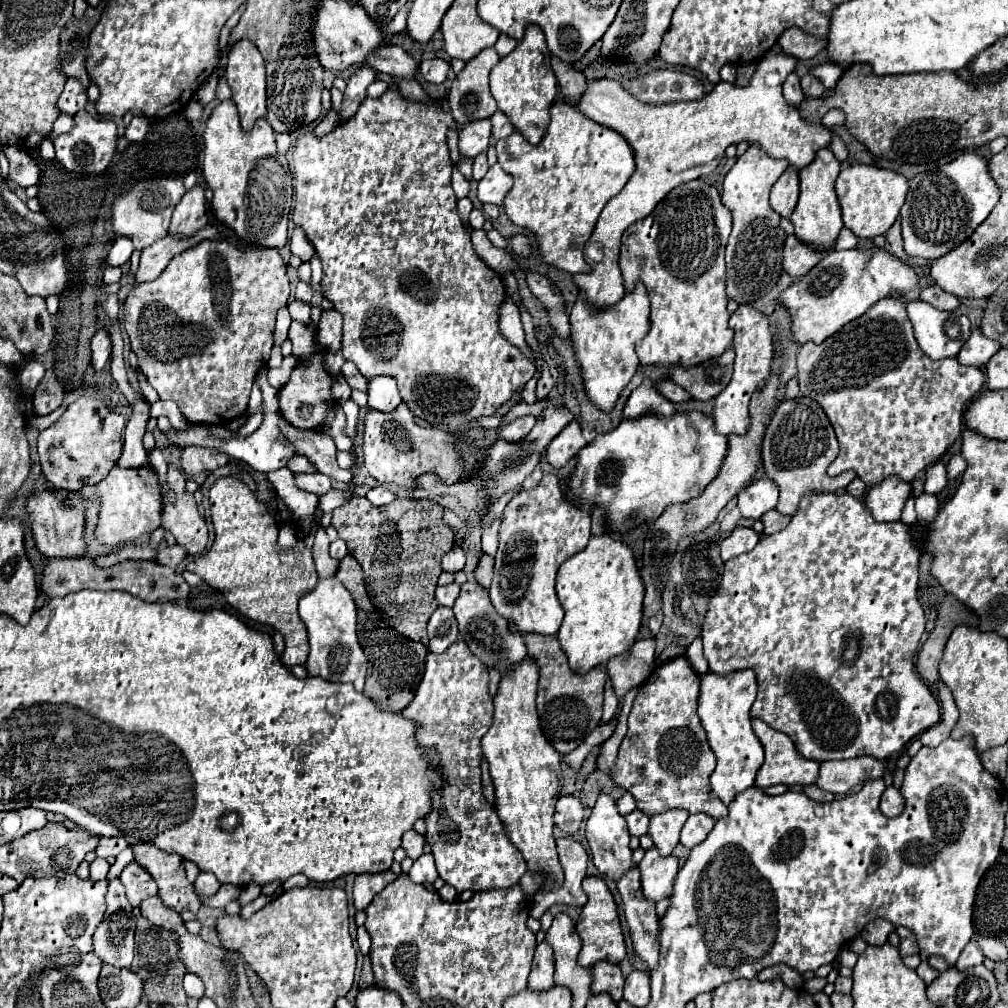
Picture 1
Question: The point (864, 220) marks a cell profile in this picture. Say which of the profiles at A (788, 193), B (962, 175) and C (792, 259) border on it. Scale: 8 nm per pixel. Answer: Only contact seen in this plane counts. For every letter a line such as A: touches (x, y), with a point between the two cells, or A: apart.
A: apart
B: touches (905, 198)
C: apart

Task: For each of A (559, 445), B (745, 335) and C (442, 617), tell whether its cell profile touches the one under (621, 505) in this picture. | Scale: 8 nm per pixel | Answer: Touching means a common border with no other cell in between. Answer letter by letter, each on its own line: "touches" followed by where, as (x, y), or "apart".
A: touches (580, 449)
B: touches (716, 427)
C: apart

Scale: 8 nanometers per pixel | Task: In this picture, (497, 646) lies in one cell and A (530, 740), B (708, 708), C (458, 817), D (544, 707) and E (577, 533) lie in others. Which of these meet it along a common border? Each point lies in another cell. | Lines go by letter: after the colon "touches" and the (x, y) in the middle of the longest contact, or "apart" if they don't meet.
A: touches (513, 664)
B: apart
C: touches (473, 652)
D: touches (523, 641)
E: touches (493, 606)

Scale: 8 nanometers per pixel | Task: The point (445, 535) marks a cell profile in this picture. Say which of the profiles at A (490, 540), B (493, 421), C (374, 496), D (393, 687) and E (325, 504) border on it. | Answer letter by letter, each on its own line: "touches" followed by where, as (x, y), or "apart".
A: apart
B: apart
C: touches (378, 506)
D: touches (377, 609)
E: touches (343, 504)

